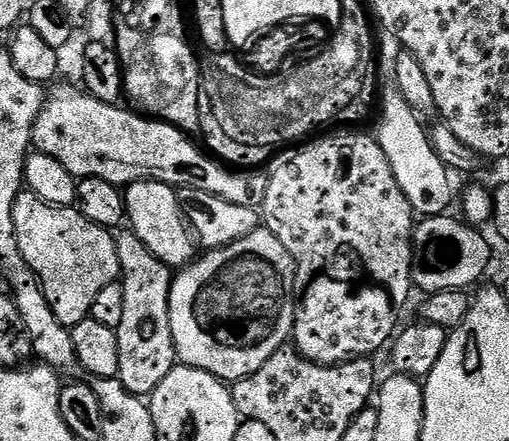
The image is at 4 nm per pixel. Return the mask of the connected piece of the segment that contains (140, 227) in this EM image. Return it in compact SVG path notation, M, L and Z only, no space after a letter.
M143 179L140 183L127 184L123 201L127 210L126 222L131 222L130 234L137 236L141 245L153 253L153 257L172 269L182 268L196 258L197 243L191 228L187 226L187 218L183 216L176 188L161 181Z

